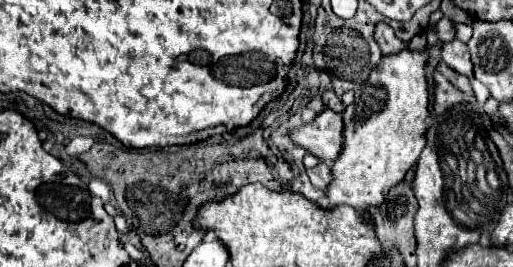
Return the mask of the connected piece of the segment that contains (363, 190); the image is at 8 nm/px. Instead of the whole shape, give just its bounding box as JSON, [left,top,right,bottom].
[326,49,430,217]

